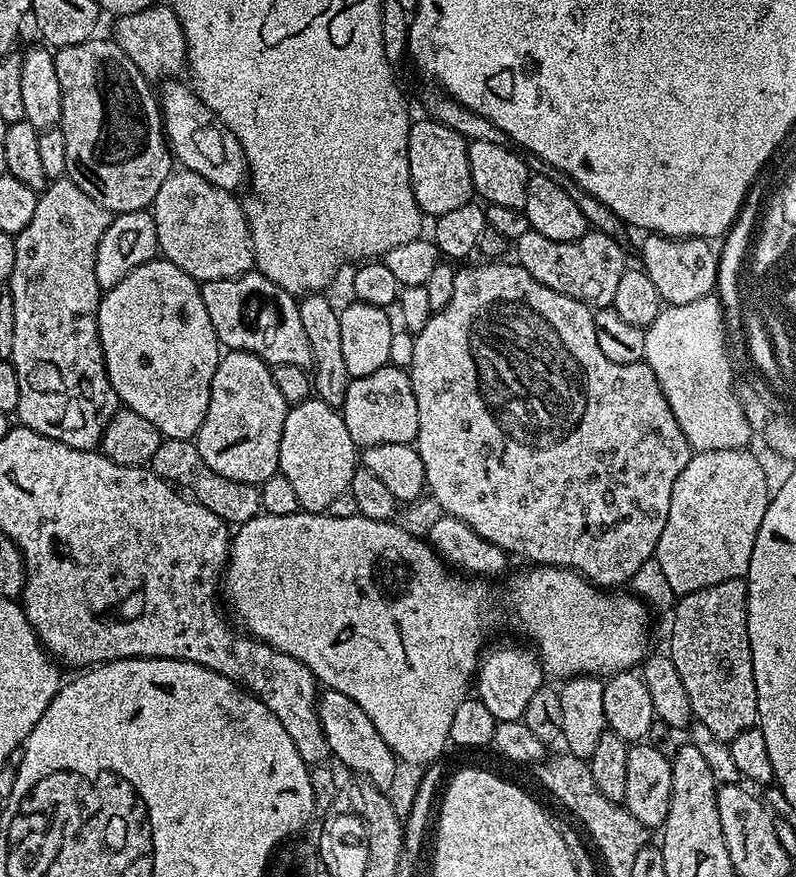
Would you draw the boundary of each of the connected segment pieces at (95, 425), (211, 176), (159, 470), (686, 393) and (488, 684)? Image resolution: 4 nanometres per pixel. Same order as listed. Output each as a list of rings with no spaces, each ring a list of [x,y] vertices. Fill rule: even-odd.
[[[61,178],[51,181],[36,197],[34,218],[30,218],[30,226],[26,226],[21,232],[15,233],[14,274],[6,281],[6,287],[12,293],[12,301],[14,302],[14,346],[12,347],[10,361],[17,372],[18,390],[20,391],[18,404],[14,411],[15,415],[20,415],[19,423],[23,427],[34,430],[46,438],[54,438],[71,448],[95,449],[99,445],[110,418],[116,412],[116,409],[121,407],[118,394],[108,377],[106,362],[102,354],[102,342],[98,334],[98,310],[100,309],[102,290],[98,286],[98,278],[94,274],[98,242],[102,242],[102,234],[106,230],[109,219],[109,212],[102,206],[98,206],[98,202],[94,202],[94,198],[90,198],[90,194],[82,194],[82,190],[78,190],[78,186],[74,186],[72,180]]]
[[[172,78],[165,81],[158,92],[158,103],[161,107],[161,119],[164,122],[164,133],[169,142],[169,148],[177,163],[189,172],[200,174],[208,182],[231,192],[247,183],[250,169],[245,162],[241,143],[229,128],[217,118],[195,89],[182,83],[182,80]]]
[[[161,439],[158,450],[154,450],[150,467],[157,476],[167,480],[177,489],[183,490],[196,503],[206,506],[206,510],[218,514],[218,518],[222,518],[229,526],[245,524],[250,522],[250,518],[261,515],[259,487],[255,484],[222,478],[222,474],[214,474],[214,470],[210,470],[206,462],[202,462],[202,454],[198,454],[192,440]]]
[[[715,294],[698,298],[698,302],[686,302],[684,306],[669,304],[661,307],[658,318],[654,318],[652,325],[644,329],[643,363],[654,370],[666,394],[666,400],[670,402],[670,410],[674,418],[678,418],[678,426],[682,426],[682,434],[686,434],[688,444],[697,453],[743,448],[748,444],[747,440],[754,436],[736,396],[734,369],[732,370],[732,364],[728,361],[724,332],[726,333],[726,313],[720,307],[720,297]]]
[[[504,644],[493,652],[488,650],[483,653],[480,667],[474,677],[474,692],[498,722],[523,720],[530,697],[538,694],[538,690],[545,687],[545,684],[544,667],[540,665],[531,647],[519,648],[516,644]]]

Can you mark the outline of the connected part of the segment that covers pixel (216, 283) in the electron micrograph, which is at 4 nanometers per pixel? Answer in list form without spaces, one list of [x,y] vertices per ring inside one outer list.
[[[253,270],[235,278],[203,281],[200,293],[206,314],[214,322],[214,334],[218,334],[225,349],[260,356],[269,366],[285,364],[311,369],[310,338],[306,338],[306,326],[302,326],[300,305],[297,297],[282,290],[282,286]]]

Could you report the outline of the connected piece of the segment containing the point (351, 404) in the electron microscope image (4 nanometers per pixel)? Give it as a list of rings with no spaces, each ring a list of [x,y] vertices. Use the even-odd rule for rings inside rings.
[[[389,366],[374,370],[374,374],[349,379],[342,415],[346,422],[346,430],[350,430],[350,438],[354,438],[357,449],[382,446],[386,442],[413,443],[418,434],[418,402],[414,398],[411,375],[405,369]]]

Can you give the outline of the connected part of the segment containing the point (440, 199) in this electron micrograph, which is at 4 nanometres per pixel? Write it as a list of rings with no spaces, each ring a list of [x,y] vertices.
[[[417,119],[410,130],[410,182],[421,213],[425,217],[435,218],[458,206],[473,203],[474,189],[470,178],[469,141],[441,121],[427,119]]]

